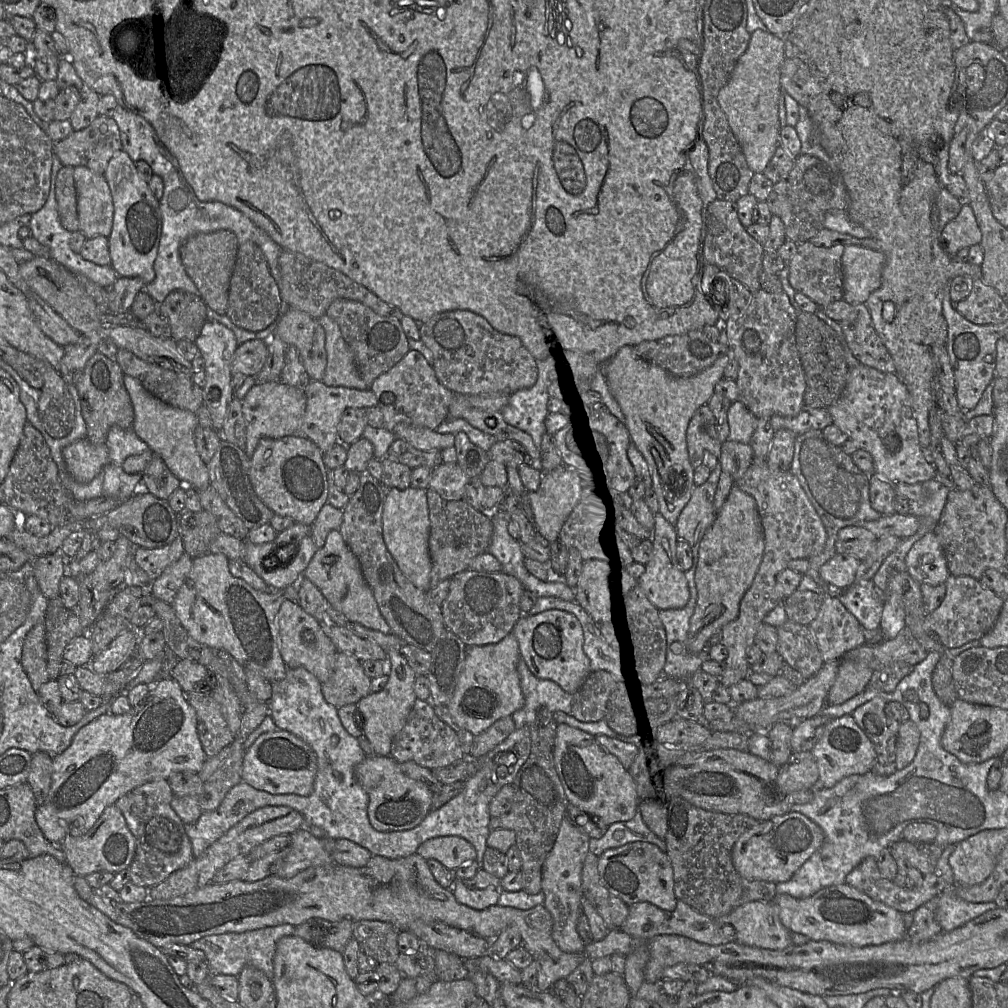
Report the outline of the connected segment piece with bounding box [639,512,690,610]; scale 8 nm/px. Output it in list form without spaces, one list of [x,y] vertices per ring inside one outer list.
[[[660,512],[655,514],[652,558],[646,564],[646,570],[639,578],[639,587],[659,610],[683,608],[690,599],[685,571],[679,566],[677,560],[677,541],[676,527],[668,522]]]

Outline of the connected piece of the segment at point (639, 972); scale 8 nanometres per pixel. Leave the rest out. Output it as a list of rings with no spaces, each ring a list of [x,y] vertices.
[[[677,900],[676,909],[672,912],[661,910],[648,902],[634,903],[629,906],[627,919],[620,927],[633,939],[633,951],[626,956],[624,981],[631,997],[635,997],[645,981],[644,970],[649,960],[649,941],[658,935],[680,935],[706,945],[721,945],[735,942],[736,932],[729,924],[720,924],[714,918],[703,915],[686,903]]]

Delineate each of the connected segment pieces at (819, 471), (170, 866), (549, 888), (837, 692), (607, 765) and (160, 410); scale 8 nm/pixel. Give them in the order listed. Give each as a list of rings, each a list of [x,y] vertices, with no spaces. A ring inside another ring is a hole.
[[[810,430],[796,437],[790,471],[799,480],[827,532],[823,551],[808,559],[809,569],[805,575],[810,576],[822,588],[825,596],[836,594],[838,590],[830,588],[821,578],[820,568],[836,554],[838,532],[845,527],[875,521],[883,516],[870,503],[870,474],[860,470],[854,464],[852,456],[844,453],[841,447],[828,442],[821,430]]]
[[[158,779],[134,788],[115,802],[136,841],[135,855],[128,867],[135,885],[150,889],[194,859],[185,824],[171,807],[173,797],[168,780]]]
[[[567,817],[562,820],[553,849],[547,855],[542,867],[542,892],[544,906],[553,919],[552,938],[557,946],[566,953],[583,953],[586,943],[577,931],[577,923],[583,913],[581,901],[582,868],[589,851],[589,835]]]
[[[841,659],[836,680],[828,693],[827,705],[842,704],[861,693],[868,686],[873,673],[863,664]]]
[[[565,723],[557,724],[554,761],[569,803],[586,812],[598,827],[607,829],[614,822],[626,822],[634,817],[639,803],[636,784],[618,758],[603,748],[595,736]]]
[[[124,375],[124,384],[134,409],[132,431],[165,462],[183,485],[197,491],[211,486],[208,466],[202,460],[194,439],[194,431],[199,425],[197,414],[165,403],[151,394],[138,379],[130,375]]]

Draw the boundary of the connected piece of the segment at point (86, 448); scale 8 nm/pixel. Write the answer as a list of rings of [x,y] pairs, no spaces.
[[[88,438],[80,439],[63,449],[67,469],[78,483],[88,483],[108,462],[108,447],[95,445]]]

